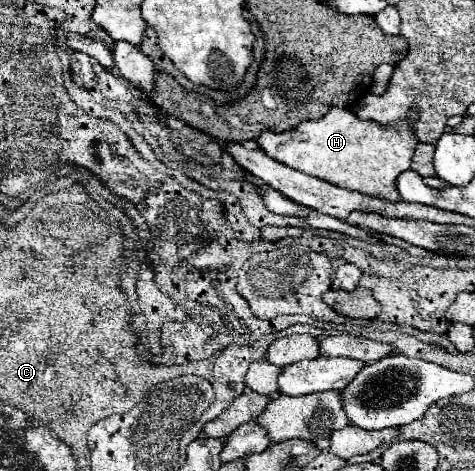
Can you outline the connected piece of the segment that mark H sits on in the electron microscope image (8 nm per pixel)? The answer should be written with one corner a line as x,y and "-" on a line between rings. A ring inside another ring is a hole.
332,106
324,118
302,122
292,130
262,132
256,142
264,154
294,170
386,202
400,200
396,178
410,168
410,158
418,144
410,128
404,124
384,126
374,120
360,120
350,110
338,106

